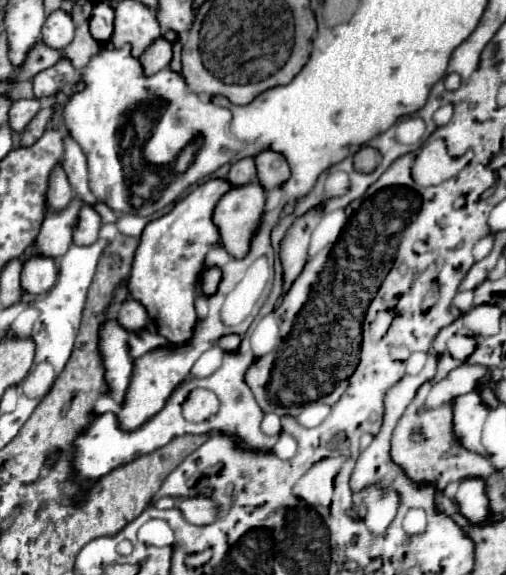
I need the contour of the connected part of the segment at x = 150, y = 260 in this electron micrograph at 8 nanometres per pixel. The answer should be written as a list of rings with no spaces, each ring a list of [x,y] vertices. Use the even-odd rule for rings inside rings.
[[[207,180],[179,200],[169,214],[149,222],[141,234],[127,288],[129,294],[143,304],[147,314],[155,318],[157,332],[169,344],[183,344],[193,338],[199,320],[193,306],[197,298],[195,292],[207,268],[205,256],[213,246],[219,244],[219,230],[213,224],[211,214],[219,198],[229,188],[231,184],[227,180]]]

